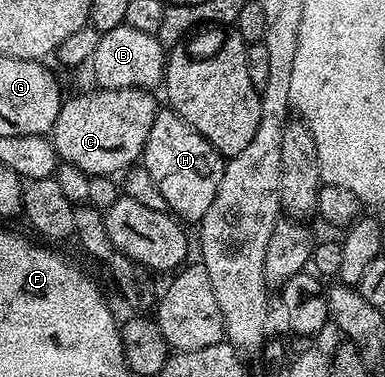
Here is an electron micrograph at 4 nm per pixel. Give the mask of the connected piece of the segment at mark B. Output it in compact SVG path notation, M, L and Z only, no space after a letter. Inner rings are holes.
M122 25L110 28L110 32L101 34L98 49L90 63L92 78L101 90L117 90L118 88L138 88L152 90L164 81L166 69L166 47L160 43L159 37L146 32L138 32L138 28Z

